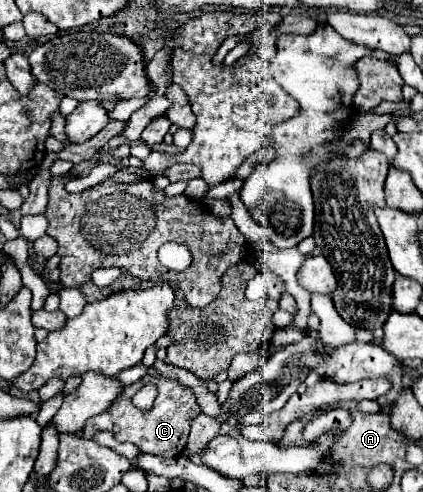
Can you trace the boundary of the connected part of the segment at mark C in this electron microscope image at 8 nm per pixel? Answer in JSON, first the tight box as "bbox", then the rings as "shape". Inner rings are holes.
{"bbox":[84,376,200,458],"shape":[[[146,376],[130,386],[126,386],[126,390],[122,392],[122,396],[112,404],[112,408],[108,408],[106,412],[90,418],[84,426],[84,438],[92,440],[96,432],[112,432],[116,434],[118,442],[132,442],[136,444],[142,452],[146,454],[154,454],[154,456],[162,456],[162,458],[174,458],[178,456],[188,440],[190,434],[190,422],[200,414],[200,406],[198,400],[192,392],[192,388],[170,380],[170,378],[154,378],[154,376]],[[144,384],[154,384],[158,390],[158,396],[154,400],[154,406],[150,410],[140,410],[132,404],[132,396],[144,386]]]}

